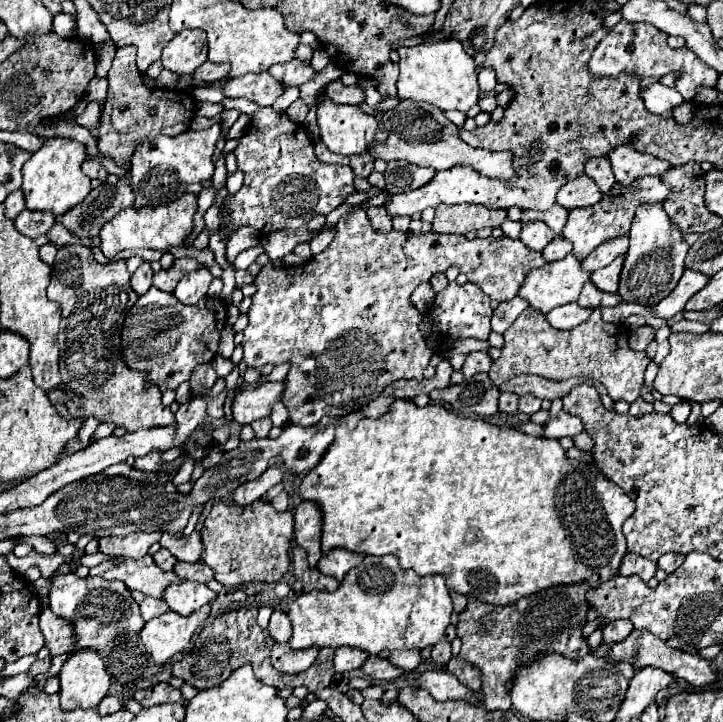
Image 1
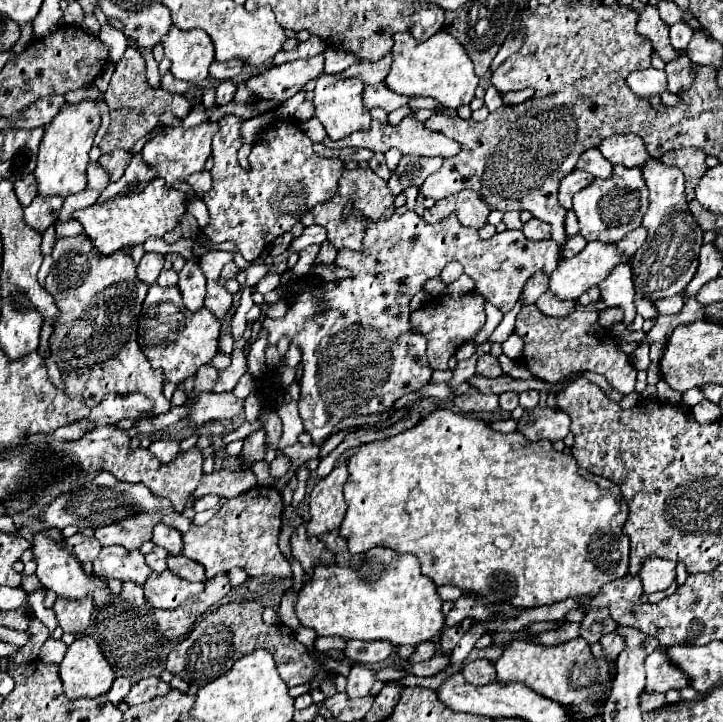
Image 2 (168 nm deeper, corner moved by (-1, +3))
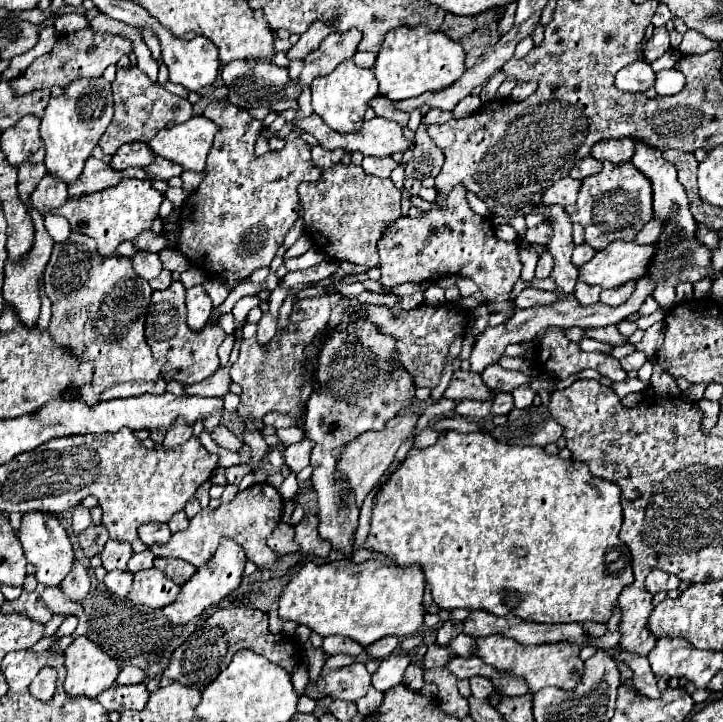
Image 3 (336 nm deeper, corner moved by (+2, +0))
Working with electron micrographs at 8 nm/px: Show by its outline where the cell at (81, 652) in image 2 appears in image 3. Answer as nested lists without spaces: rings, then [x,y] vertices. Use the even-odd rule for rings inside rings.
[[[87,636],[75,638],[65,650],[65,668],[65,692],[87,698],[97,698],[101,692],[111,688],[119,674],[117,660],[107,656]]]

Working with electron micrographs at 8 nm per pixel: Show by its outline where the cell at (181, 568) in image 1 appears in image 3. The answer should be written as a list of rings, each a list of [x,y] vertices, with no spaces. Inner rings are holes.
[[[155,558],[155,566],[161,572],[165,572],[179,586],[183,586],[197,570],[193,564],[189,564],[185,560],[177,560],[177,558]]]

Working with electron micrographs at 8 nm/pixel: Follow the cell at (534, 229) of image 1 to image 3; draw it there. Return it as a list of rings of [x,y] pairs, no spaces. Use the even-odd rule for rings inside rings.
[[[539,224],[539,226],[527,230],[525,240],[531,242],[531,244],[543,244],[543,246],[547,246],[549,240],[551,240],[551,236],[553,236],[551,224]]]

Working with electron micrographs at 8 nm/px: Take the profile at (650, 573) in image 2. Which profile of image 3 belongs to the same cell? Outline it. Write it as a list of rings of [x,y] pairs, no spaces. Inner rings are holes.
[[[653,570],[647,580],[645,580],[645,586],[651,594],[657,594],[657,592],[671,592],[675,588],[679,588],[681,580],[673,574],[667,574],[667,572],[661,572],[661,570]]]

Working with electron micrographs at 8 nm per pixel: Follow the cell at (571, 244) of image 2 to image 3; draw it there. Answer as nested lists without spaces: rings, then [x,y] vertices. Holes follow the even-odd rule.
[[[581,244],[581,246],[575,246],[575,250],[573,250],[573,264],[575,266],[583,266],[589,258],[593,258],[595,256],[595,250],[593,248],[589,248],[589,244]]]

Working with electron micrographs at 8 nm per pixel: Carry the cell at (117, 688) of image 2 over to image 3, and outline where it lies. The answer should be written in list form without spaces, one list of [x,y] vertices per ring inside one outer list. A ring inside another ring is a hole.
[[[125,666],[121,672],[119,672],[119,678],[117,678],[117,684],[139,684],[145,680],[145,672],[141,668],[135,668],[135,666]]]

